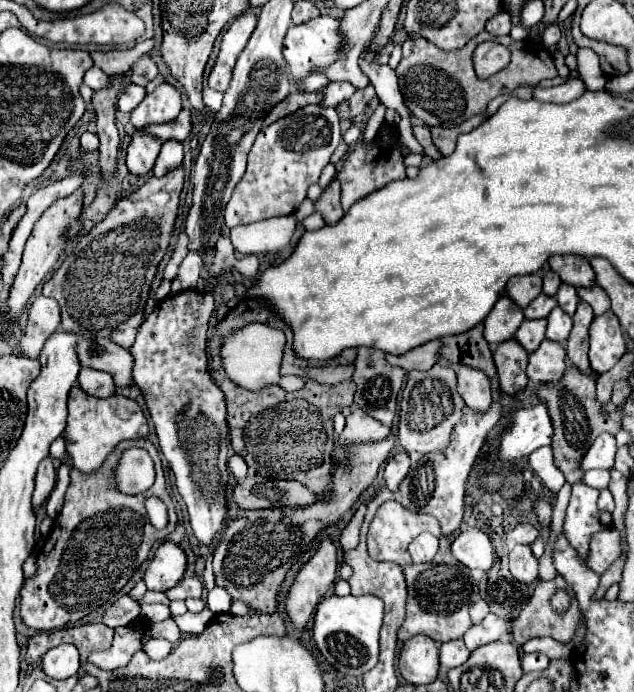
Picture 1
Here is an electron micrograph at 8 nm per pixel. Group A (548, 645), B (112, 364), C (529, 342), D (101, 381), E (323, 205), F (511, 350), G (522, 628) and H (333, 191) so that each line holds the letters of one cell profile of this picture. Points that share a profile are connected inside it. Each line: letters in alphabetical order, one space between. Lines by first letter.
A
B
C
D
E H
F
G

